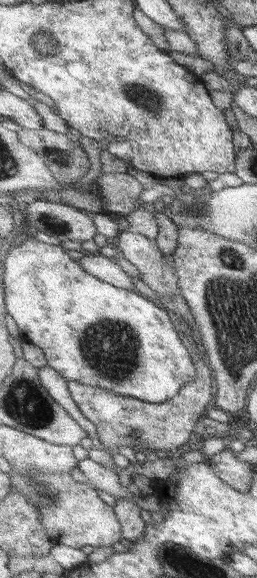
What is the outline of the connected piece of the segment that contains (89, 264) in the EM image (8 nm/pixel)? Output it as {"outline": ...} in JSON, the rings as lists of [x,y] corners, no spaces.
{"outline":[[[86,254],[77,262],[85,268],[88,274],[99,278],[102,282],[107,282],[117,288],[135,290],[131,276],[113,258],[99,254]]]}

